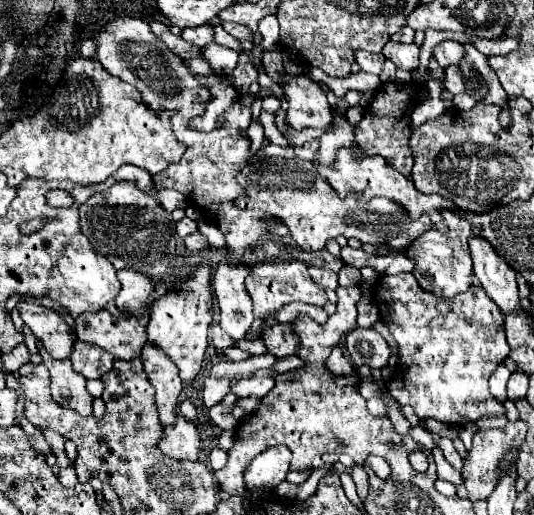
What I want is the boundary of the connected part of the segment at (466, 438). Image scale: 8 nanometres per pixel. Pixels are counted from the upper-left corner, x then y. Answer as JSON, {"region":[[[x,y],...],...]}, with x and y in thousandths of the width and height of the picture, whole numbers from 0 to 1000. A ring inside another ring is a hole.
{"region":[[[878,821],[861,833],[861,852],[873,868],[875,882],[880,878],[880,870],[884,868],[884,852],[893,835],[895,831],[890,821]]]}

